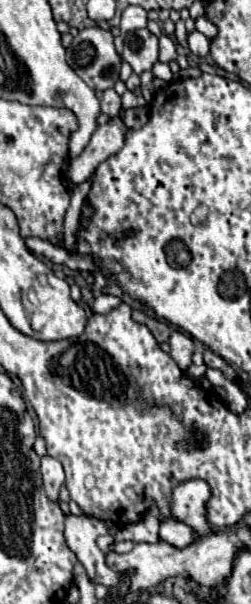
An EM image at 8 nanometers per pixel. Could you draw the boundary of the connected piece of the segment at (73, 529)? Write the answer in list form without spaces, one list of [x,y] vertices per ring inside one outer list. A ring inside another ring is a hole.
[[[68,514],[64,524],[64,538],[78,560],[84,564],[92,582],[116,588],[126,572],[112,572],[104,562],[104,552],[96,543],[98,536],[108,533],[107,528],[107,523],[102,520]]]

